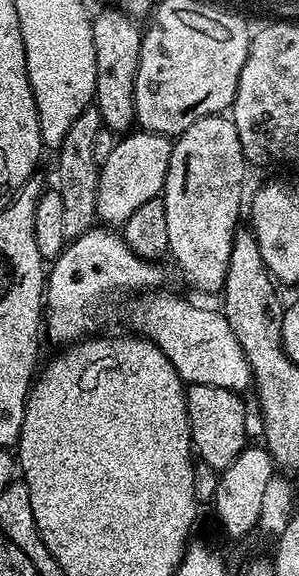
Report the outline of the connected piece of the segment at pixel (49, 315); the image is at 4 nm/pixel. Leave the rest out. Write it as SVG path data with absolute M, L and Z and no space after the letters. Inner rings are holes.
M110 228L90 229L78 239L67 241L62 253L53 259L44 295L44 334L58 344L73 344L93 335L101 316L102 301L113 290L150 292L162 282L159 263L136 256L121 233Z

